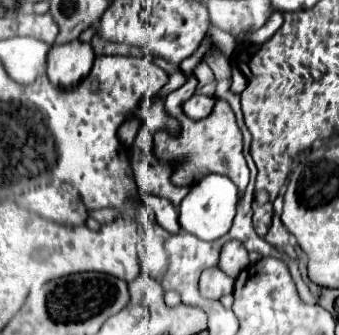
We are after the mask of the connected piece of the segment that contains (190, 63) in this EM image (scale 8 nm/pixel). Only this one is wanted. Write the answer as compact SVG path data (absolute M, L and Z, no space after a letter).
M206 35L198 50L193 55L181 62L179 71L184 73L185 75L190 75L191 73L193 73L194 68L201 62L203 56L206 54L207 50L210 47L211 42Z

